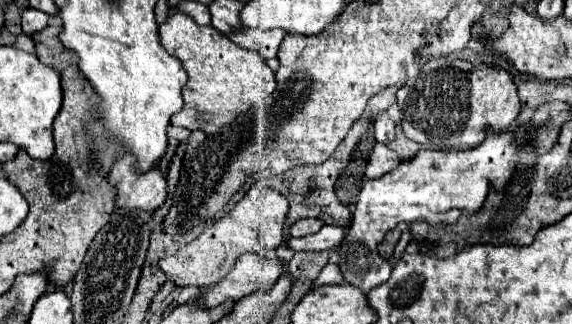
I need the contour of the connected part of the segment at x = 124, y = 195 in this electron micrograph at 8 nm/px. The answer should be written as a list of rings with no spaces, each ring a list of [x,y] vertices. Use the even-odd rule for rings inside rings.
[[[120,157],[108,177],[116,189],[116,205],[128,211],[156,211],[166,201],[166,179],[158,169],[150,173],[134,173],[130,169],[130,157]]]

